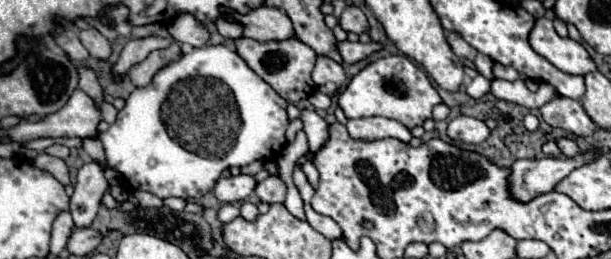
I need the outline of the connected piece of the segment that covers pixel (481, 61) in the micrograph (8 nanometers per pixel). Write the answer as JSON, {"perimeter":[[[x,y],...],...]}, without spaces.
{"perimeter":[[[478,54],[478,56],[474,58],[474,66],[476,66],[476,70],[478,70],[482,76],[486,76],[486,78],[492,76],[492,60],[490,60],[488,56]]]}

